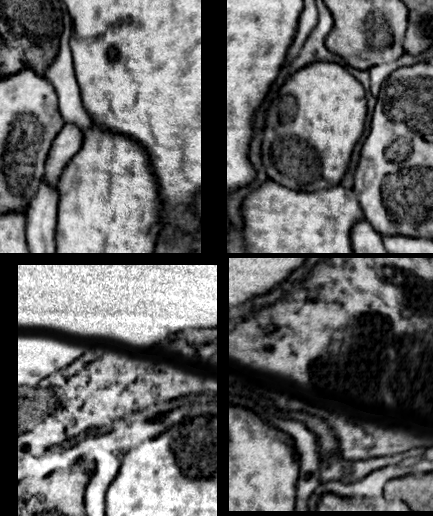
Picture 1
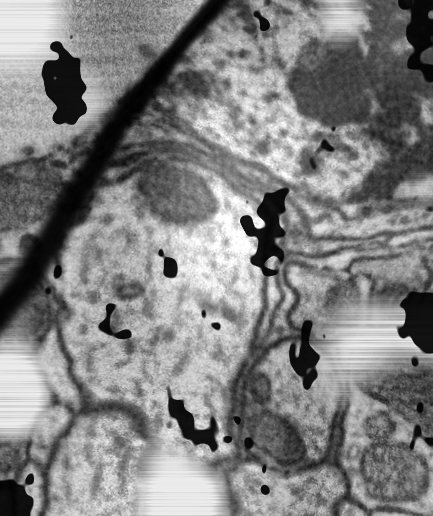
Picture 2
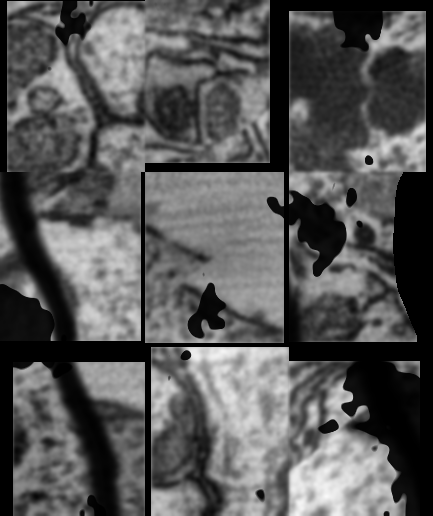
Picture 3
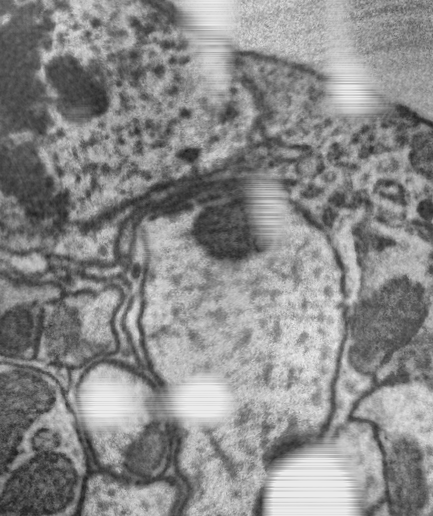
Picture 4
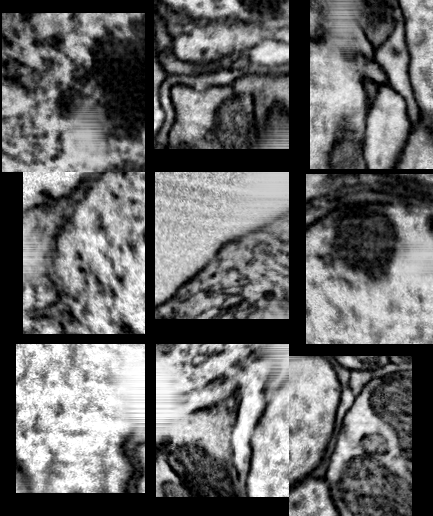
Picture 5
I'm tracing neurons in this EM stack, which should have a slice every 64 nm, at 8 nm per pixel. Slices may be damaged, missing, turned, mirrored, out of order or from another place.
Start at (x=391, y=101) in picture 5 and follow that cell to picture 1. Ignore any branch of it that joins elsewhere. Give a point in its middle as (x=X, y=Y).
(x=69, y=142)

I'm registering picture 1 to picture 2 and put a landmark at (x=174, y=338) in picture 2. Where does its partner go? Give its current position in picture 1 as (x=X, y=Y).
(x=165, y=70)

